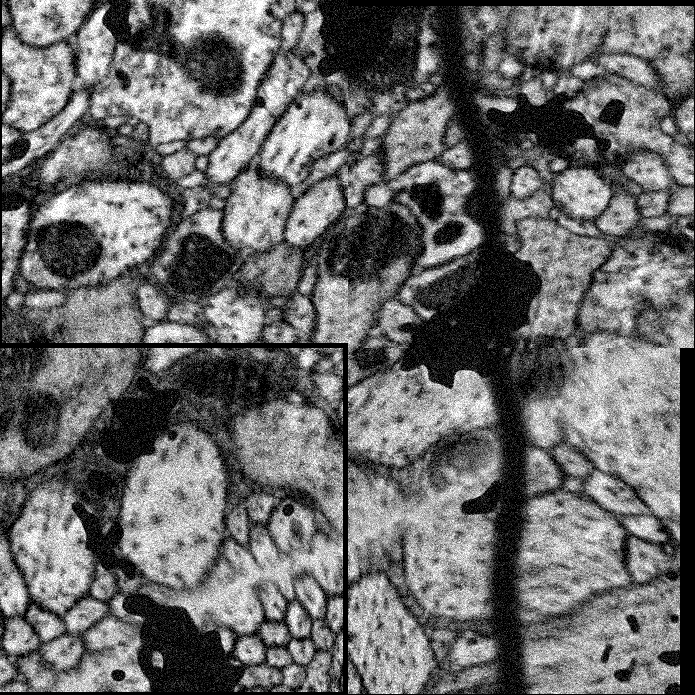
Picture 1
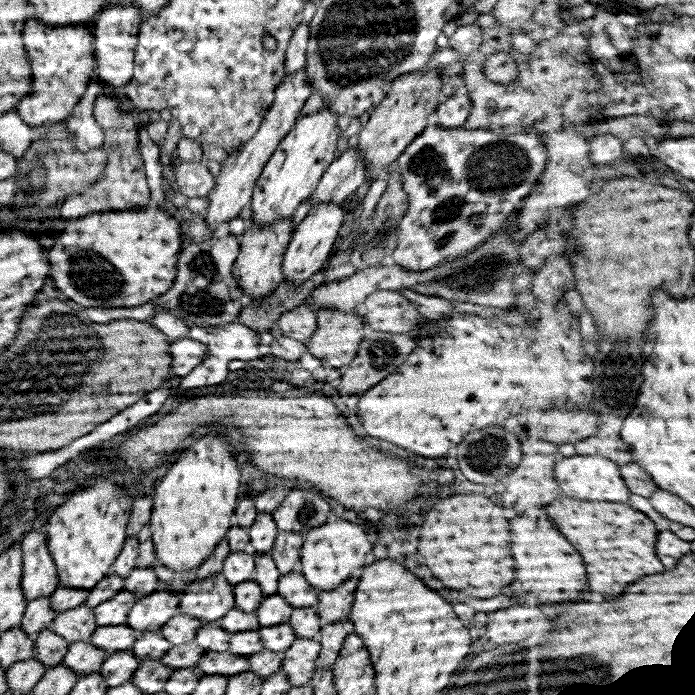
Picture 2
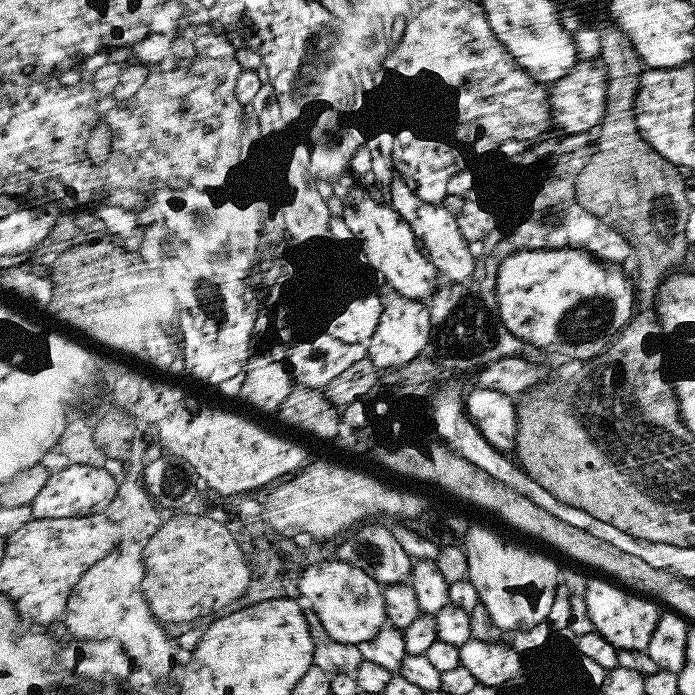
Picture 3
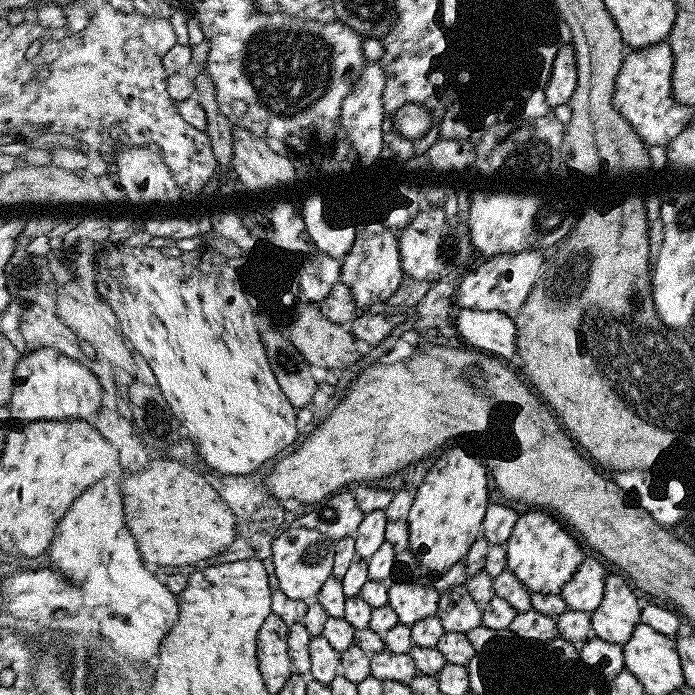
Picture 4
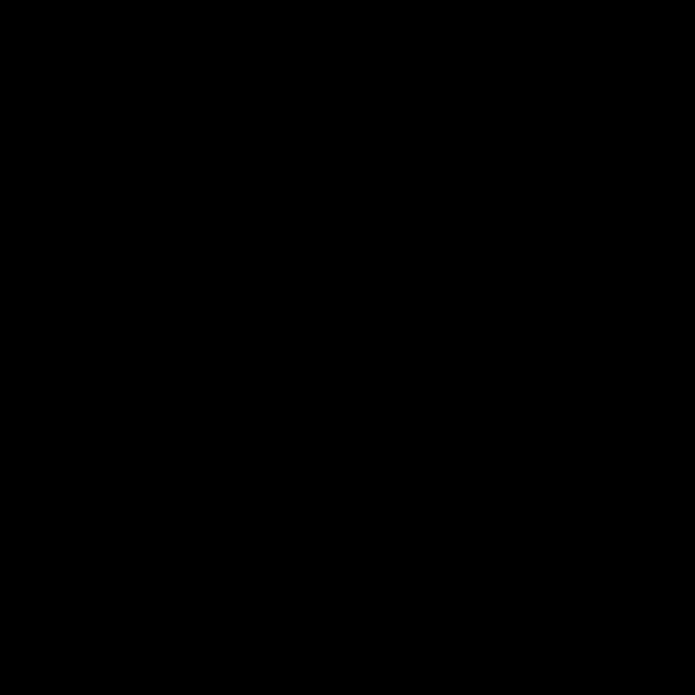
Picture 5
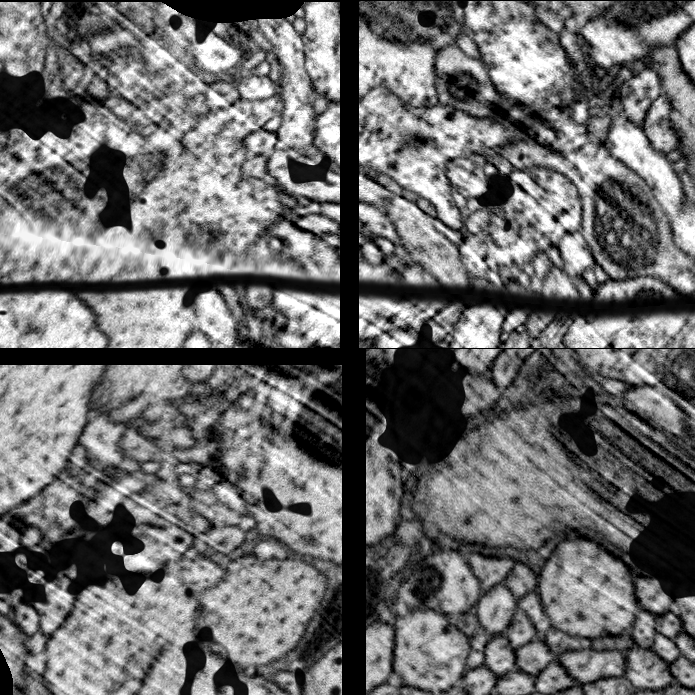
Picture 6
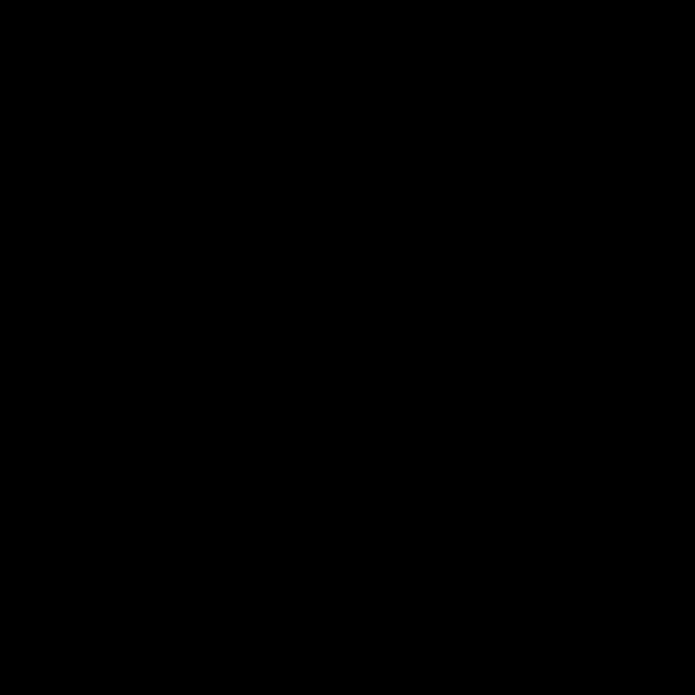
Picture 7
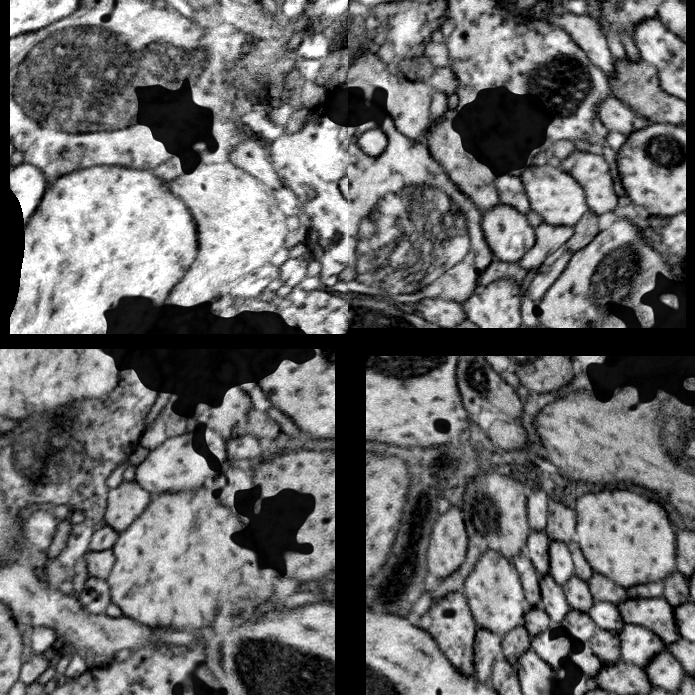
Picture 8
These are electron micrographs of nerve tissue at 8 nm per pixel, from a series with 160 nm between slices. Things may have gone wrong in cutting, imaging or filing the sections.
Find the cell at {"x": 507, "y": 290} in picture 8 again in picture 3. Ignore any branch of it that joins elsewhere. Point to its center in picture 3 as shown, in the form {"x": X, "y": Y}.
{"x": 401, "y": 337}

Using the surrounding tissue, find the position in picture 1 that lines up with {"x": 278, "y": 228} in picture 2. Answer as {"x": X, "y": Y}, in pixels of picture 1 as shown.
{"x": 265, "y": 215}

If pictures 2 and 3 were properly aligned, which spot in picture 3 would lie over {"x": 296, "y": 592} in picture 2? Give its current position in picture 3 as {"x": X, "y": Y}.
{"x": 385, "y": 638}

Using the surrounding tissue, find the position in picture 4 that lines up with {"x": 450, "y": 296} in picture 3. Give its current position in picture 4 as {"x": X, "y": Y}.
{"x": 419, "y": 197}

